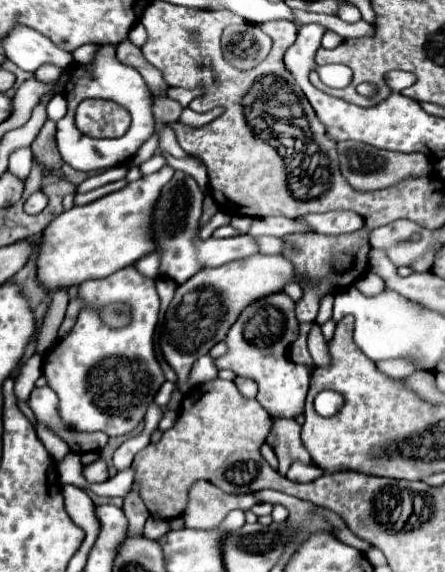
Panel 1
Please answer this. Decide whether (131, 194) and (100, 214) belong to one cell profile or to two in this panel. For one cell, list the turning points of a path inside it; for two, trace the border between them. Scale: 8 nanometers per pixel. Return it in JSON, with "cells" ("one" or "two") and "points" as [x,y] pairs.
{"cells":"one","points":[[119,209]]}

